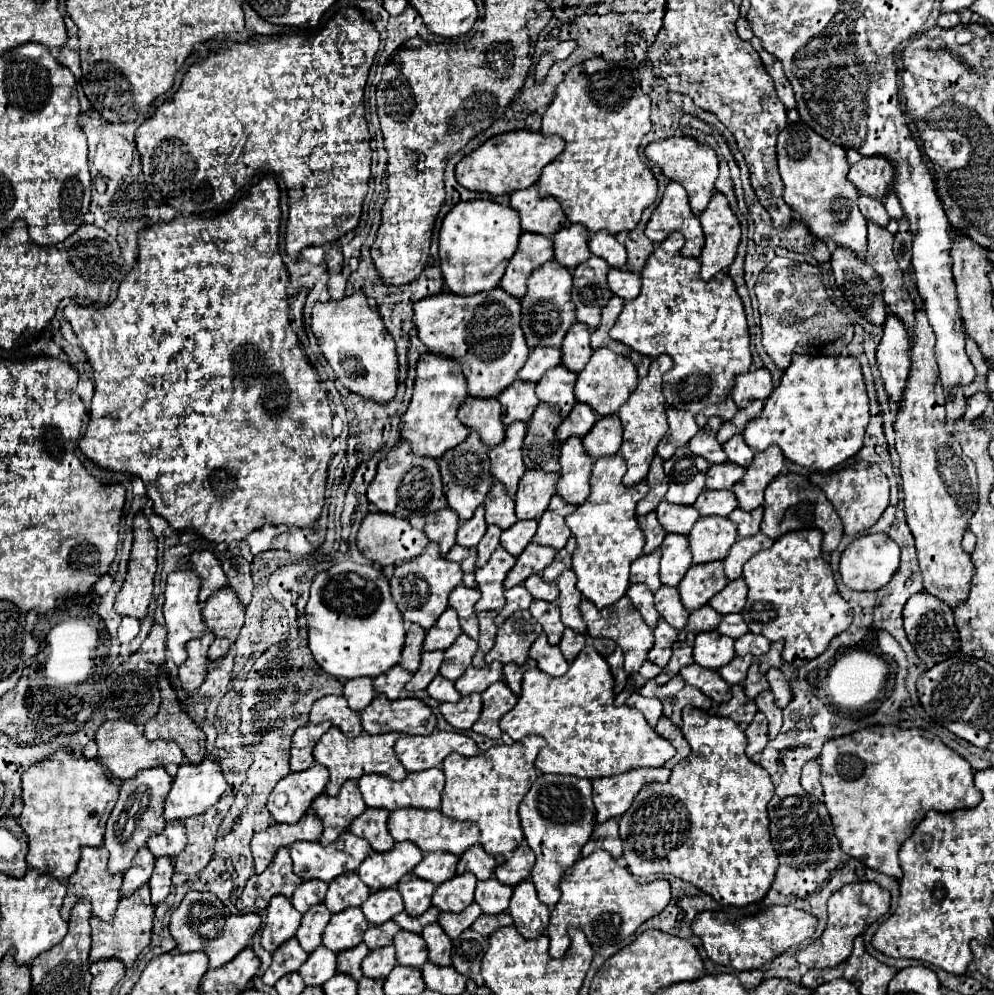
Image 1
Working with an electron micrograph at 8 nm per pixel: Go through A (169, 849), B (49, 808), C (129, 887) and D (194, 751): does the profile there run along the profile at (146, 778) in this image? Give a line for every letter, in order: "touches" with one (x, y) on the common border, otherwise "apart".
A: touches (157, 833)
B: touches (110, 814)
C: touches (134, 856)
D: apart

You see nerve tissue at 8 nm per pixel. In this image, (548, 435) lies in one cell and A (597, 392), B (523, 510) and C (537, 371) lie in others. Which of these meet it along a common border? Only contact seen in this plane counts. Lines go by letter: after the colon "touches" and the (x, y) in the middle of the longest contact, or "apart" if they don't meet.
A: apart
B: touches (542, 470)
C: apart

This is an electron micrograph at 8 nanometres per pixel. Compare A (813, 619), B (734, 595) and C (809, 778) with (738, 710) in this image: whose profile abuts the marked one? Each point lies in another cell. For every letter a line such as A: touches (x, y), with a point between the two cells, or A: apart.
A: apart
B: apart
C: apart

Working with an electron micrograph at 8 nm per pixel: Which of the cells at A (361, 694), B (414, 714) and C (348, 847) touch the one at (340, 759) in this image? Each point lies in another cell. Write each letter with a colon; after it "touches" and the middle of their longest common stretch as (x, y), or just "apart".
A: apart
B: touches (382, 733)
C: apart

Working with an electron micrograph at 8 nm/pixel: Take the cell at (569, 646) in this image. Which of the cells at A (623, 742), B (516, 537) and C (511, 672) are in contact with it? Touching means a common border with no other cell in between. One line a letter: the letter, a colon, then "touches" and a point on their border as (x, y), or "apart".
A: touches (577, 655)
B: apart
C: apart

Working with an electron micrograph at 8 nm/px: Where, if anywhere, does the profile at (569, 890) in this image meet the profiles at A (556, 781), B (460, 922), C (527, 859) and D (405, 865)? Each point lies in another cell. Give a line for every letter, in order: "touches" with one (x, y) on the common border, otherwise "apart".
A: touches (561, 879)
B: apart
C: apart
D: apart

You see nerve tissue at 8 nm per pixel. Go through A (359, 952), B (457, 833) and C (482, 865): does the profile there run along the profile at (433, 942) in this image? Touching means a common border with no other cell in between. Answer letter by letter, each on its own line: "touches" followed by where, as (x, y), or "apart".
A: apart
B: apart
C: apart

